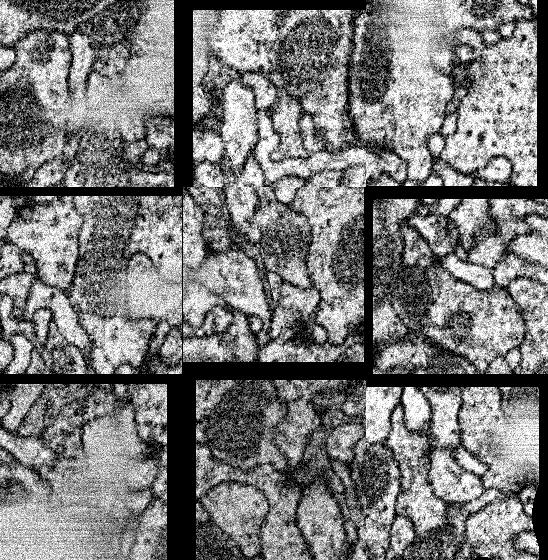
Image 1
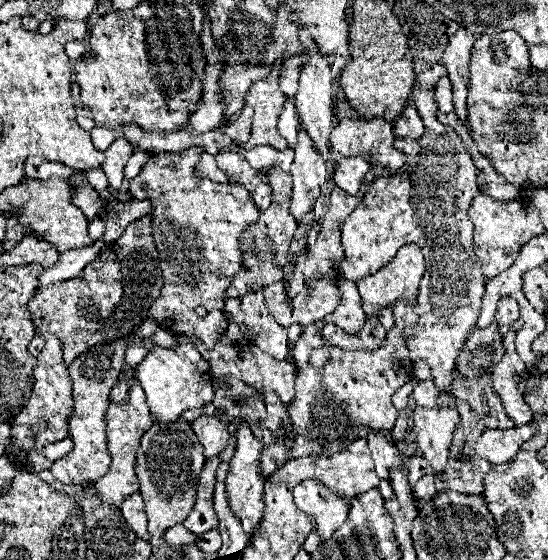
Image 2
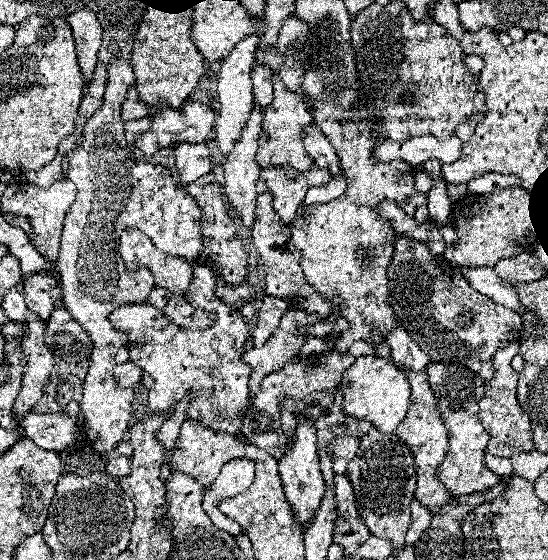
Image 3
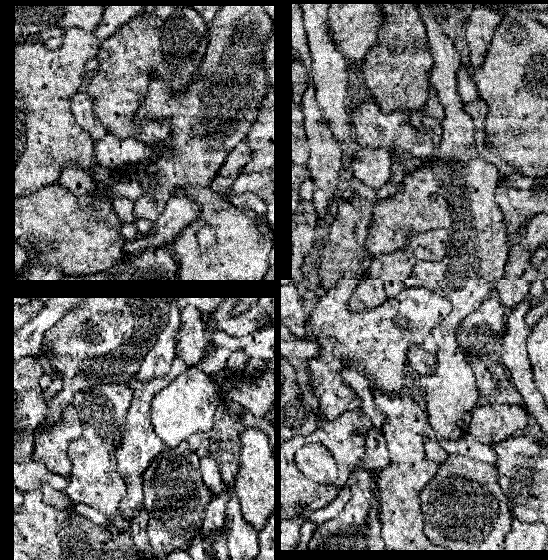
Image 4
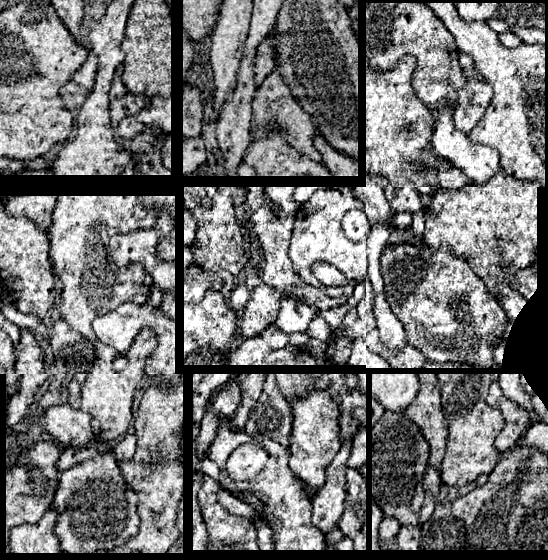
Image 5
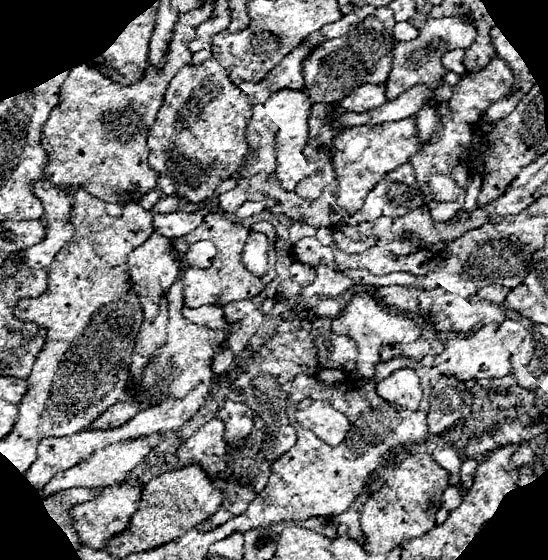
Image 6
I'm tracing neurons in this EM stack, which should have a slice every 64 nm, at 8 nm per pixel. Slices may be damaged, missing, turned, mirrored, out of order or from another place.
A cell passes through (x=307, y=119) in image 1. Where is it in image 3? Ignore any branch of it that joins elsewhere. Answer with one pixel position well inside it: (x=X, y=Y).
(x=318, y=148)

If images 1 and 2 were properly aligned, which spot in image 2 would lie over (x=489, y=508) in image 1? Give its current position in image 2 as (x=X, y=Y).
(x=47, y=492)

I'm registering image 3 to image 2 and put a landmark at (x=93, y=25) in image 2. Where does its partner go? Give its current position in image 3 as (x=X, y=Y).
(x=457, y=40)

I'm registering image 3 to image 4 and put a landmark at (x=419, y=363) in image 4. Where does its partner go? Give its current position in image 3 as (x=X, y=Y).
(x=134, y=373)

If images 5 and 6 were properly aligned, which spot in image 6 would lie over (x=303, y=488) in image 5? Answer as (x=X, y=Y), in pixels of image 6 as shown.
(x=430, y=125)

